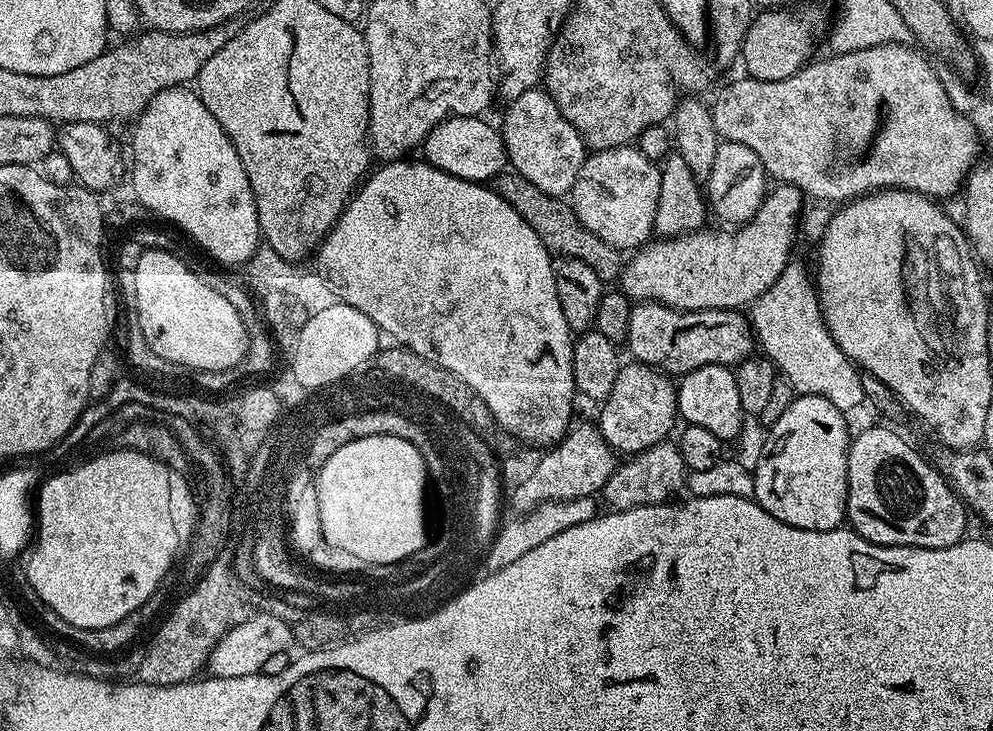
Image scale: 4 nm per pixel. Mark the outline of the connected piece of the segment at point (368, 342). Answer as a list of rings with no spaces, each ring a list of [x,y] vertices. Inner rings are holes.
[[[339,302],[319,311],[302,326],[297,348],[290,353],[290,367],[304,384],[323,384],[354,368],[368,353],[379,349],[381,344],[382,333],[373,320],[366,318],[362,310],[354,310],[354,306]]]

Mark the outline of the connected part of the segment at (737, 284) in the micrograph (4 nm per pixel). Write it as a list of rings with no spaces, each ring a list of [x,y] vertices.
[[[777,183],[765,195],[762,206],[758,206],[754,218],[746,224],[739,225],[735,231],[701,230],[687,232],[685,236],[653,239],[635,249],[629,255],[632,256],[629,260],[627,257],[618,281],[619,291],[633,302],[665,304],[667,308],[679,308],[682,312],[701,312],[711,308],[743,309],[777,282],[782,270],[786,269],[788,260],[793,258],[792,247],[796,244],[796,227],[800,224],[800,211],[803,210],[804,203],[806,197],[800,189],[793,184]]]

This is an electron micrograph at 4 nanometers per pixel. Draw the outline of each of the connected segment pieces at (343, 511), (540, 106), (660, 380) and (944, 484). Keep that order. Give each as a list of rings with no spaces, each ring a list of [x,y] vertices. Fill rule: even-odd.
[[[370,436],[350,441],[334,450],[319,467],[317,483],[320,485],[322,523],[328,524],[330,538],[341,539],[346,546],[358,550],[359,556],[386,558],[396,562],[402,550],[416,548],[418,542],[418,482],[424,465],[418,449],[408,441],[399,444],[393,436]]]
[[[537,86],[526,90],[517,100],[511,101],[504,112],[504,128],[502,124],[502,135],[504,137],[504,149],[508,155],[508,164],[511,171],[522,174],[522,178],[527,178],[538,190],[542,190],[551,196],[567,197],[572,191],[574,182],[578,178],[578,170],[582,170],[586,155],[586,145],[582,134],[574,130],[558,110],[558,106],[552,101],[552,96],[543,87]]]
[[[628,362],[621,367],[618,378],[614,378],[614,390],[599,405],[598,427],[602,438],[618,454],[645,452],[650,446],[665,443],[678,424],[676,411],[676,389],[667,375],[649,364]]]
[[[883,426],[851,438],[846,517],[851,531],[882,546],[945,548],[959,544],[967,533],[969,513],[953,485],[932,468],[898,433]]]

